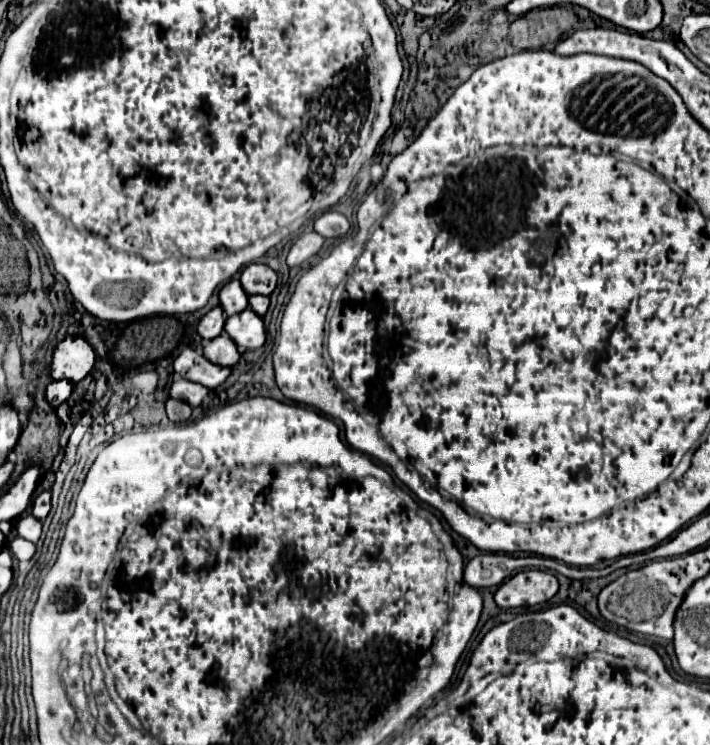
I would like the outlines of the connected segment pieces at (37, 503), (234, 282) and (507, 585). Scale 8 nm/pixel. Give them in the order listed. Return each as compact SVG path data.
M40 493L36 499L34 499L34 503L32 503L32 515L36 517L36 519L46 519L46 515L50 513L50 493Z
M230 279L220 289L220 305L226 311L226 315L236 315L248 307L248 295L238 279Z
M526 569L504 581L494 599L496 605L502 609L514 609L524 605L538 605L546 603L558 593L558 579L540 569Z

